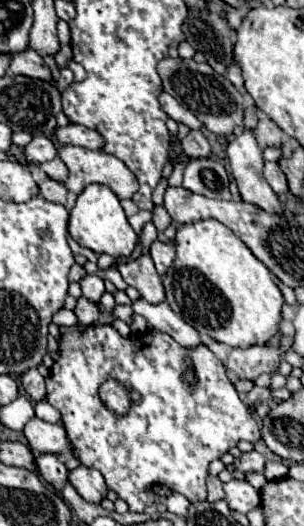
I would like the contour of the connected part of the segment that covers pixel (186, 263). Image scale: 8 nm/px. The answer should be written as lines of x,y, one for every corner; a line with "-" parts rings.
201,220
195,224
181,226
177,230
177,258
163,278
167,292
167,304
179,314
187,324
191,324
199,334
207,334
217,342
223,342
231,348
249,348
253,344
271,344
281,336
281,308
285,304
279,286
273,282
273,274
261,264
253,252
221,222

